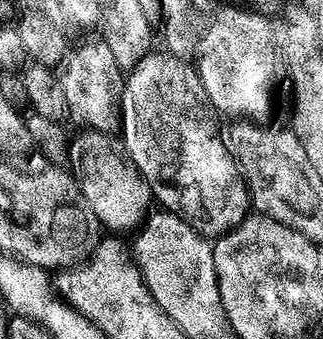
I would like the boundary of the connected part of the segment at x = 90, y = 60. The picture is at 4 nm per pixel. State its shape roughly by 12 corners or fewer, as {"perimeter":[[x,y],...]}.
{"perimeter":[[106,44],[61,68],[66,115],[93,132],[121,128],[124,73]]}

